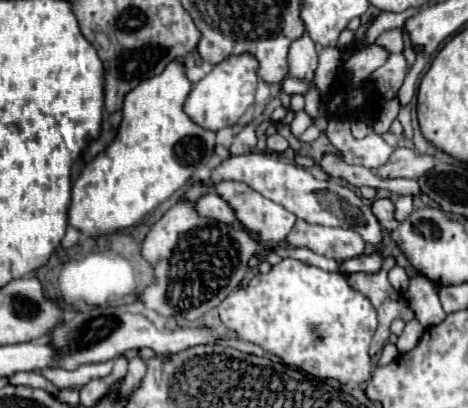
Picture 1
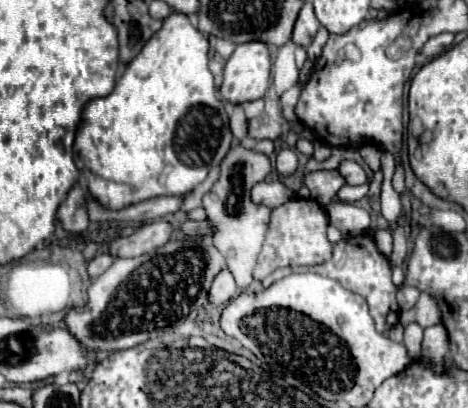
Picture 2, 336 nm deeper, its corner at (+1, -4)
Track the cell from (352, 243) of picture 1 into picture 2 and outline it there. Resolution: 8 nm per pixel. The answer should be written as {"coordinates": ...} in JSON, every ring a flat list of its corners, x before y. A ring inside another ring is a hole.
{"coordinates":[[292,198,270,214,268,232,262,244,262,252,258,256,258,266,254,270,254,280,264,280,268,274,272,274,276,268,286,266,312,266,322,264,332,258,332,244,326,236,328,230,328,216,326,210,320,204,314,204,314,200,302,200]]}

